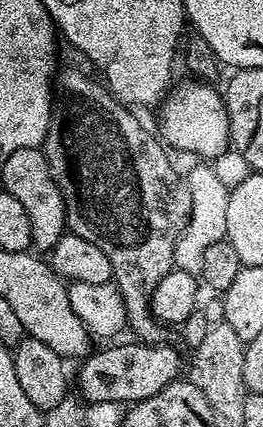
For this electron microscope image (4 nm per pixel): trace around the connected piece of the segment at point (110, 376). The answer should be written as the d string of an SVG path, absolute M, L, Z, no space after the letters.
M110 343L107 349L102 349L97 353L97 351L91 352L89 356L85 358L81 362L82 365L78 369L78 389L82 392L83 402L89 404L96 404L96 403L114 403L118 404L121 407L129 406L131 403L135 401L146 401L150 397L156 396L160 391L164 391L164 387L168 387L173 383L173 381L179 380L180 374L178 373L182 369L182 357L180 354L177 353L176 350L173 349L172 346L166 345L167 343L133 343L134 345L114 345L118 343Z

